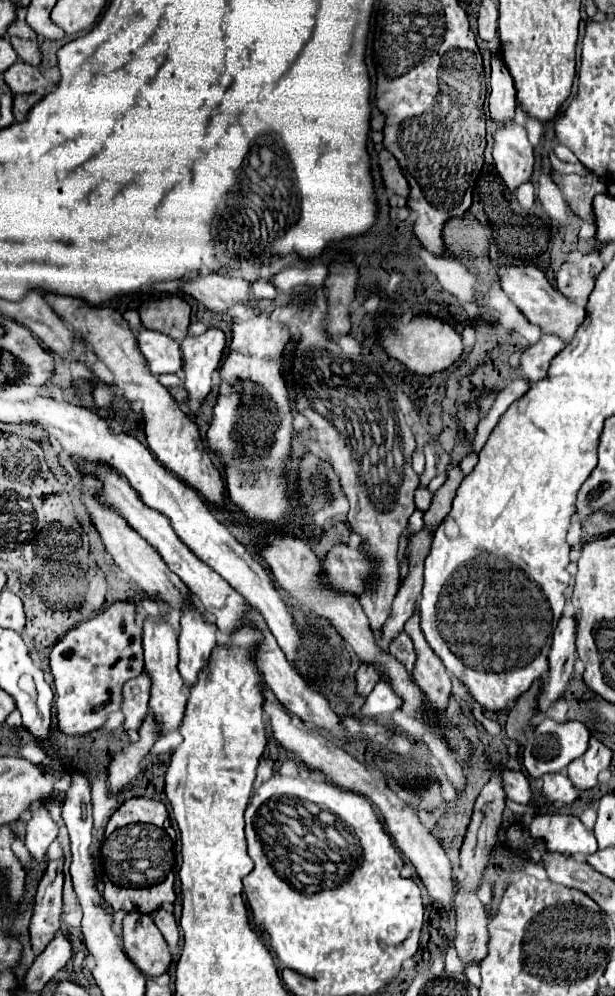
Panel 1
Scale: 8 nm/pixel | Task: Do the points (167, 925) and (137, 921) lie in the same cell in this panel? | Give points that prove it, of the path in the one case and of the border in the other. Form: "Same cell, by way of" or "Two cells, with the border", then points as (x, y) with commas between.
Two cells, with the border (153, 915), (154, 922), (156, 923), (158, 930), (162, 933), (163, 939), (168, 943), (171, 953), (175, 955)

